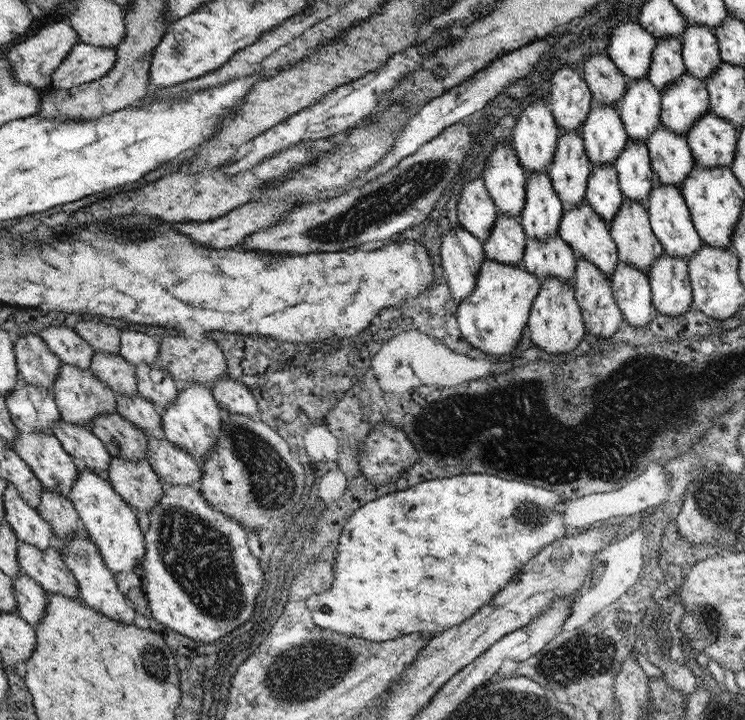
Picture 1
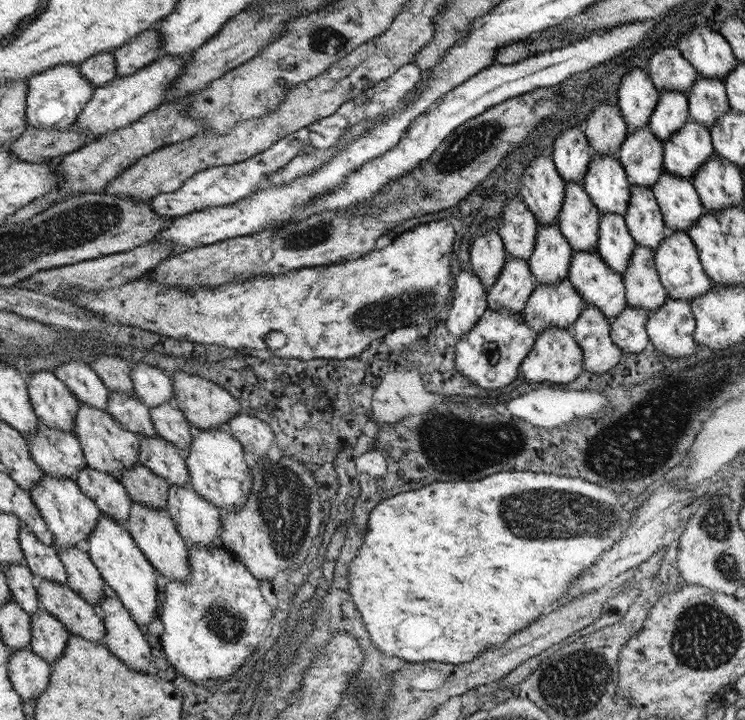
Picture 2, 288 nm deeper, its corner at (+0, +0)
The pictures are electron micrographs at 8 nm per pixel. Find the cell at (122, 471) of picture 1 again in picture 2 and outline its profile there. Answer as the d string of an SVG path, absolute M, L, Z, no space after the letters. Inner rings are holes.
M129 502L129 518L125 520L125 530L133 536L135 544L143 550L143 556L151 560L155 570L159 570L163 580L187 580L191 578L191 570L187 568L187 544L183 542L177 524L163 508L149 508L139 502Z

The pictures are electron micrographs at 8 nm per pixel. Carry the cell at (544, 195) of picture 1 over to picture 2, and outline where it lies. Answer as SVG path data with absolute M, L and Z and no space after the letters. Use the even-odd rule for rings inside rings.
M555 224L537 226L537 242L529 258L531 274L539 284L559 284L569 276L573 248Z

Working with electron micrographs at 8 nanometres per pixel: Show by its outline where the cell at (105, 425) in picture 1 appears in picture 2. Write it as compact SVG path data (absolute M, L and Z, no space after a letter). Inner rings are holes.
M141 462L127 468L119 482L123 484L129 502L139 502L149 508L163 508L167 510L167 496L169 496L169 484L165 478L153 474L147 466Z

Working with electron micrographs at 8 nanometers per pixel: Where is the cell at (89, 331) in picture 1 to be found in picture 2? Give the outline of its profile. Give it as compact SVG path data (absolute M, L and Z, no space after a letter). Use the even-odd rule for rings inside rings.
M101 354L99 358L95 358L91 362L91 370L95 370L95 374L103 380L103 384L107 386L109 392L125 392L125 394L133 394L133 380L131 380L131 370L129 370L129 360L127 356L107 356Z

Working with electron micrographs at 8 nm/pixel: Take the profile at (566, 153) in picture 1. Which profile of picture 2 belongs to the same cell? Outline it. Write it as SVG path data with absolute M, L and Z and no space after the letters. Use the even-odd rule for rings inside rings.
M565 182L563 208L557 220L561 234L573 250L597 250L601 214L581 182Z

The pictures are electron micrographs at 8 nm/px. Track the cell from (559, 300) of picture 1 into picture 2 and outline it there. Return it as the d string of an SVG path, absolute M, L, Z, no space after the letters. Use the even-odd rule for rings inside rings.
M549 326L533 342L533 350L527 354L521 366L523 378L529 382L551 382L551 384L569 384L581 372L581 348L575 344L571 330Z

